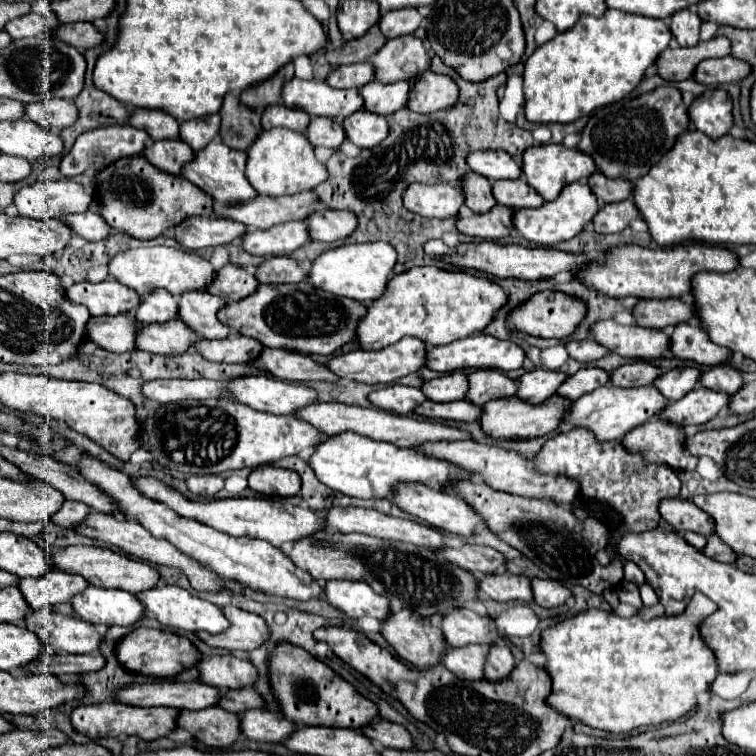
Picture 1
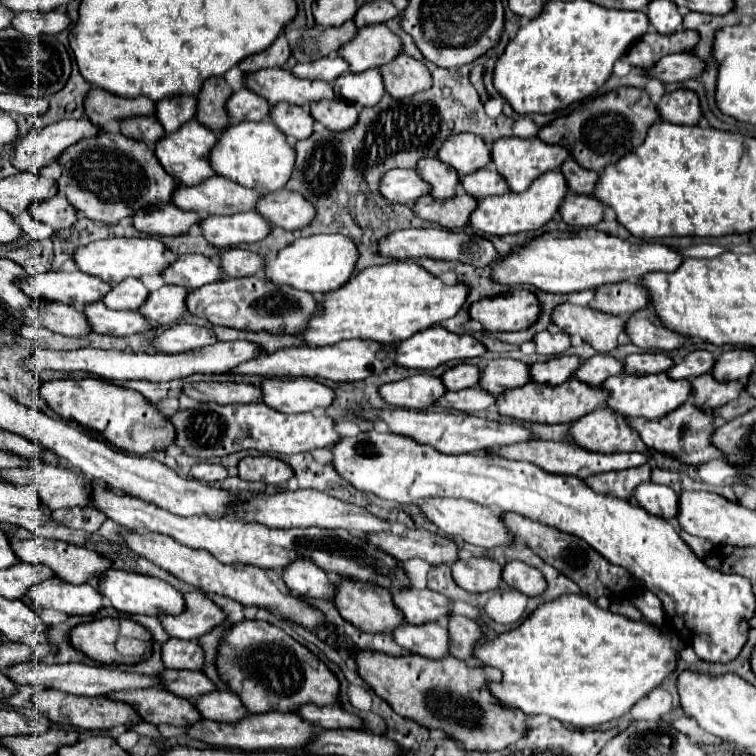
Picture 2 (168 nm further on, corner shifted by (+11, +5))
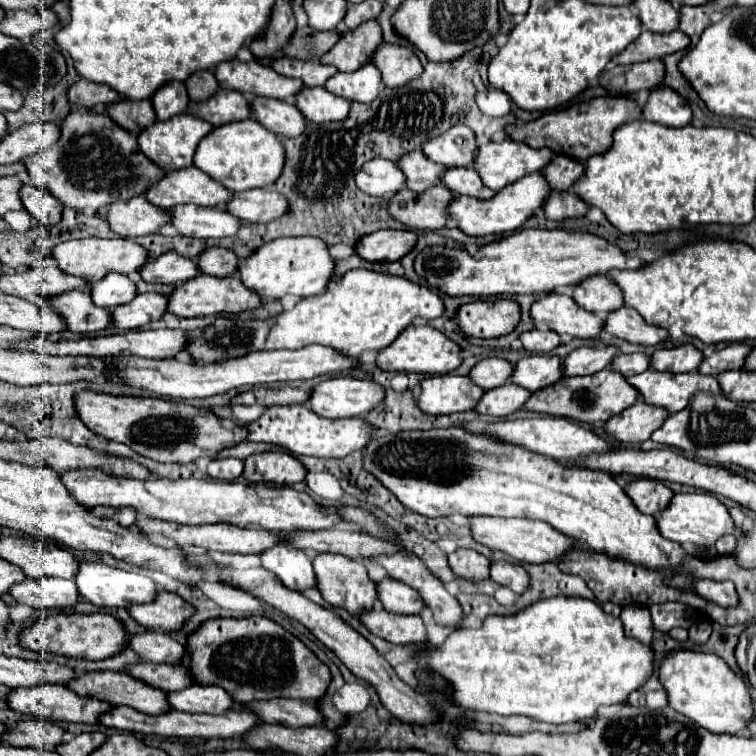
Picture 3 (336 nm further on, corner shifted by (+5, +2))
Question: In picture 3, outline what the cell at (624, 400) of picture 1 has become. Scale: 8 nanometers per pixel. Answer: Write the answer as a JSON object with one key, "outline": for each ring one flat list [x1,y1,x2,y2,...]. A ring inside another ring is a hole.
{"outline":[[648,368,646,372,638,376,626,378,626,382,632,384,640,392,640,398,646,404,660,406,670,414,686,408,688,398,698,390,706,390,714,396,720,394,720,386,716,378,704,376,698,372,672,374,672,372,656,372]]}

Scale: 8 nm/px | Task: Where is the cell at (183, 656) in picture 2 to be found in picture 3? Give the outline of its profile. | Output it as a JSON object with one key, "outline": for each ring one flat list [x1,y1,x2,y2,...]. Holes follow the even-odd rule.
{"outline":[[150,630,132,636,128,648,138,652,138,656,144,662,154,662,154,664,180,664,188,654,186,646,176,642,170,634,150,632]]}

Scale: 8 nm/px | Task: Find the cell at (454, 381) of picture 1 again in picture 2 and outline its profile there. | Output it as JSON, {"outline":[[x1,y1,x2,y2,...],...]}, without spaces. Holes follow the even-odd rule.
{"outline":[[460,363,452,369,448,369,442,375,442,381,444,381,448,391,460,391,466,387,474,387,480,381,480,367,470,365,470,363]]}

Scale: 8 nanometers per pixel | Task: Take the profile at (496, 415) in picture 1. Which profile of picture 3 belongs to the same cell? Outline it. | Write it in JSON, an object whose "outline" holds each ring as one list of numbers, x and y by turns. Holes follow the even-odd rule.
{"outline":[[604,368,596,374,590,376,572,376,572,378,562,378,538,392,534,392,528,402,524,404,526,410,530,412,540,412,540,414,550,414,550,416,560,416,576,422,606,422,610,416,616,416,624,408,632,406,638,400,638,392,626,384,626,380]]}

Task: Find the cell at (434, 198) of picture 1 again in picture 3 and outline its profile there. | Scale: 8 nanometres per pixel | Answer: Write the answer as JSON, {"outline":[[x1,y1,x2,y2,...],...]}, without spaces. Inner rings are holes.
{"outline":[[370,160,356,174,356,184,362,192,378,198,396,196,406,186,404,172,390,160]]}

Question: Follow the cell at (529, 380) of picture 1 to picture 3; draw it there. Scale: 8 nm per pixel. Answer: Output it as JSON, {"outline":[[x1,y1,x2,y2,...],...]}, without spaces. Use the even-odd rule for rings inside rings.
{"outline":[[576,348,562,360,562,376,588,376,610,366,616,348]]}

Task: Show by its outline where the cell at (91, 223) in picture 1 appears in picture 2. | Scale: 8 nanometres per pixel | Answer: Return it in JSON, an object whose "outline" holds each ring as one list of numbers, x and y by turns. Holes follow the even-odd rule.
{"outline":[[60,193,56,197,50,197,48,201,34,201,30,213,42,223,50,225,54,231,66,229,76,221,76,209]]}

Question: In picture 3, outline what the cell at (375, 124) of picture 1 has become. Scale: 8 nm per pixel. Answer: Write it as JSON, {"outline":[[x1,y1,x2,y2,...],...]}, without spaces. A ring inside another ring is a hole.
{"outline":[[304,88,296,96,298,110,312,122,336,122,344,120,350,112,350,102,330,94,326,88]]}

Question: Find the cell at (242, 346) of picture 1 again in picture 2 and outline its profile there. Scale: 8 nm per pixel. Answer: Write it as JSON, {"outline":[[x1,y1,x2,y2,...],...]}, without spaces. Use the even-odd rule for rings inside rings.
{"outline":[[174,325,162,329,150,341,156,353,184,353,188,349,200,349,212,343,216,343,214,331,198,325]]}

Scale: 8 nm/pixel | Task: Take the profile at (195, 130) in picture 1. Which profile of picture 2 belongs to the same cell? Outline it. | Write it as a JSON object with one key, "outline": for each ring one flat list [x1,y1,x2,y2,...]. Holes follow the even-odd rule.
{"outline":[[168,97,168,101,158,101,156,103,156,117,162,123,166,133,176,131,182,123,190,121,194,117,194,113,196,113,196,97]]}

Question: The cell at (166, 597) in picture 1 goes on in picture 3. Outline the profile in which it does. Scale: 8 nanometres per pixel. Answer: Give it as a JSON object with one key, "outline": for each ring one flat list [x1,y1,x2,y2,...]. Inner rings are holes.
{"outline":[[80,564,80,572,76,576,78,592,82,592,82,598,96,606,106,606,106,608,130,608,134,604,150,604,158,596,158,588,152,582,150,575,156,571,145,567,134,566,134,570,124,570,118,566,106,566,106,564]]}

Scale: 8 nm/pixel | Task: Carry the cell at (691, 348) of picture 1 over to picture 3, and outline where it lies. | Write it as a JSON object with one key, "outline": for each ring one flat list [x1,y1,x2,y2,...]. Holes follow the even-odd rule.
{"outline":[[628,306,608,314,606,332,642,346,658,346,670,338,668,330,646,324,646,320,642,320,642,316,638,316,638,312]]}

